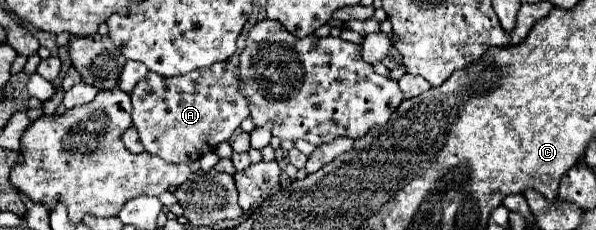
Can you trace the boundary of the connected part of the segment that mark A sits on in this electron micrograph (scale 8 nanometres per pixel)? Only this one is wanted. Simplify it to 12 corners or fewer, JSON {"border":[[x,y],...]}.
{"border":[[231,61],[131,91],[147,153],[191,163],[249,117]]}

